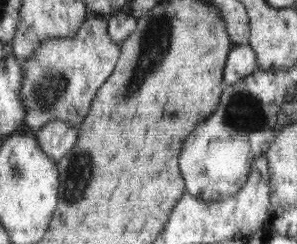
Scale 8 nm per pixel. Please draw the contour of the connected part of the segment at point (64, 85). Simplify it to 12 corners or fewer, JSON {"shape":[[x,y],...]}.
{"shape":[[106,20],[20,60],[24,129],[78,128],[119,59]]}

